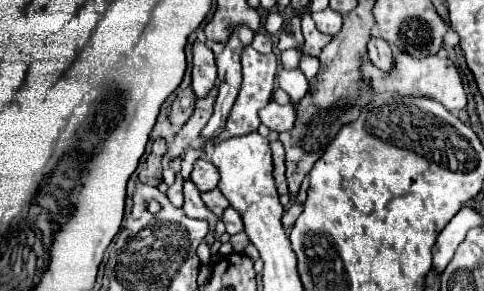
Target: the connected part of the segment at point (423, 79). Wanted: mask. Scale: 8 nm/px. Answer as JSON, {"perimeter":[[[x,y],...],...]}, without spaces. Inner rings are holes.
{"perimeter":[[[398,53],[394,55],[394,65],[388,73],[382,73],[372,61],[362,63],[360,69],[364,73],[364,79],[370,81],[370,89],[378,93],[400,93],[400,95],[412,95],[412,97],[428,97],[438,103],[442,103],[448,111],[460,111],[466,107],[466,93],[460,81],[460,75],[454,67],[454,63],[440,55],[428,55],[428,57],[414,57],[410,53]]]}

